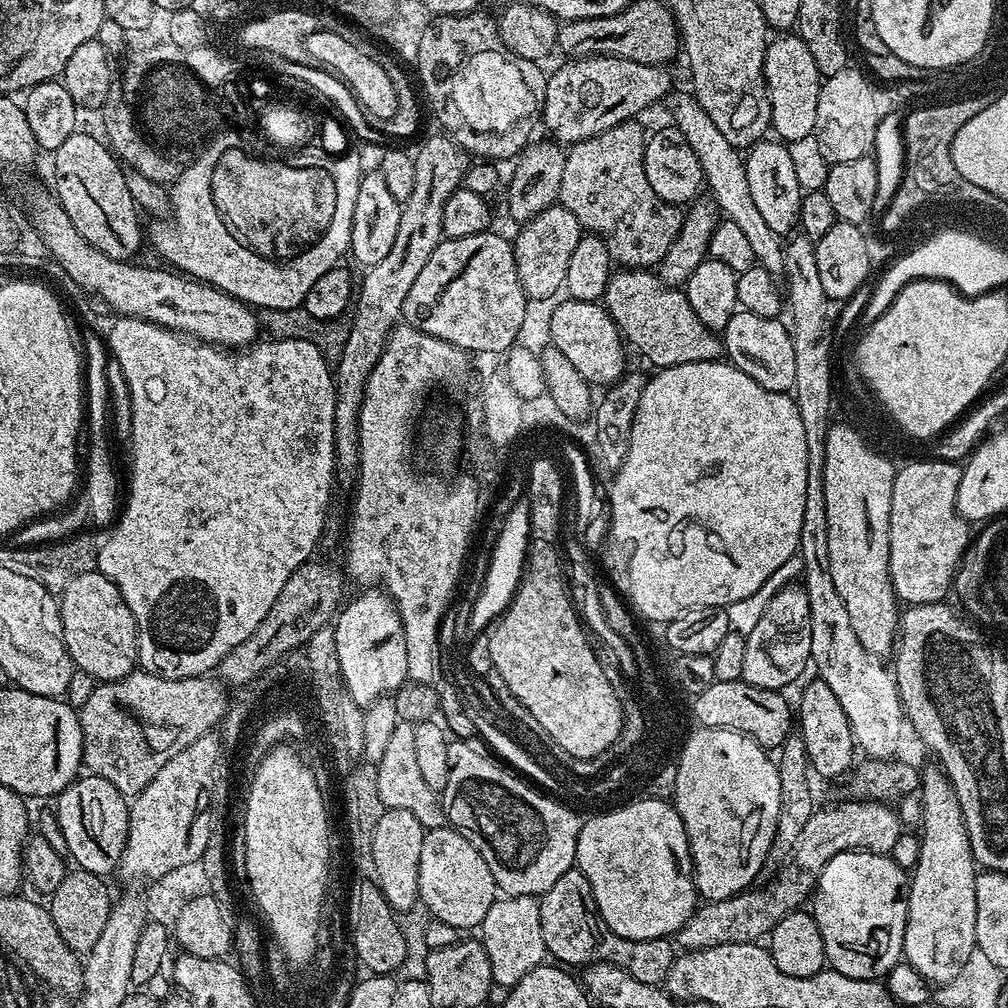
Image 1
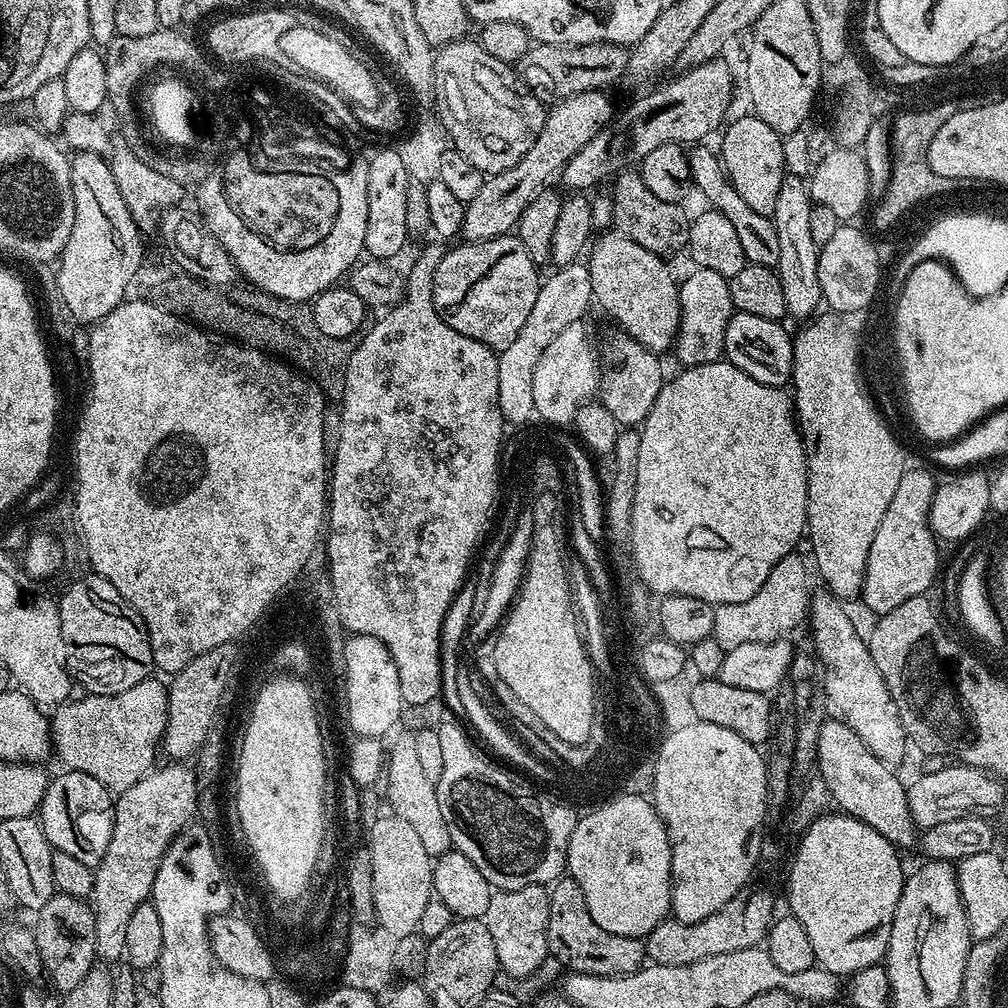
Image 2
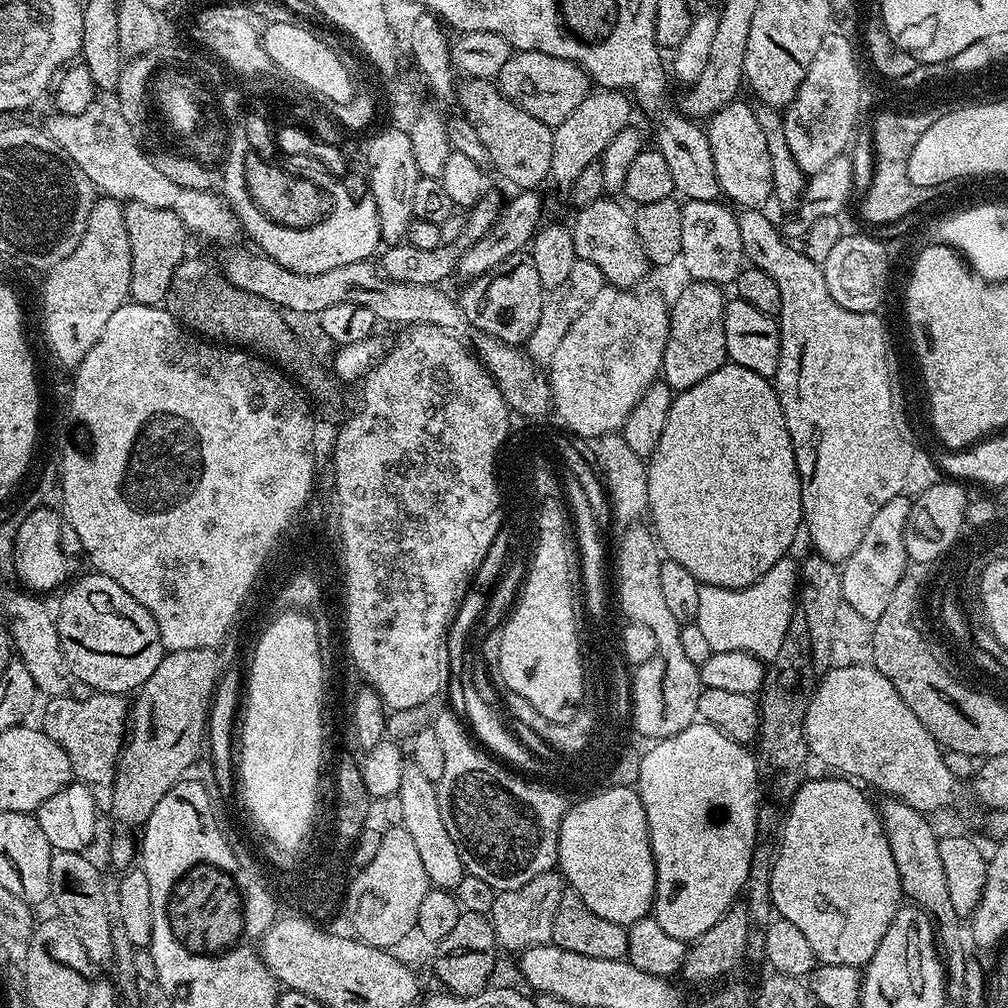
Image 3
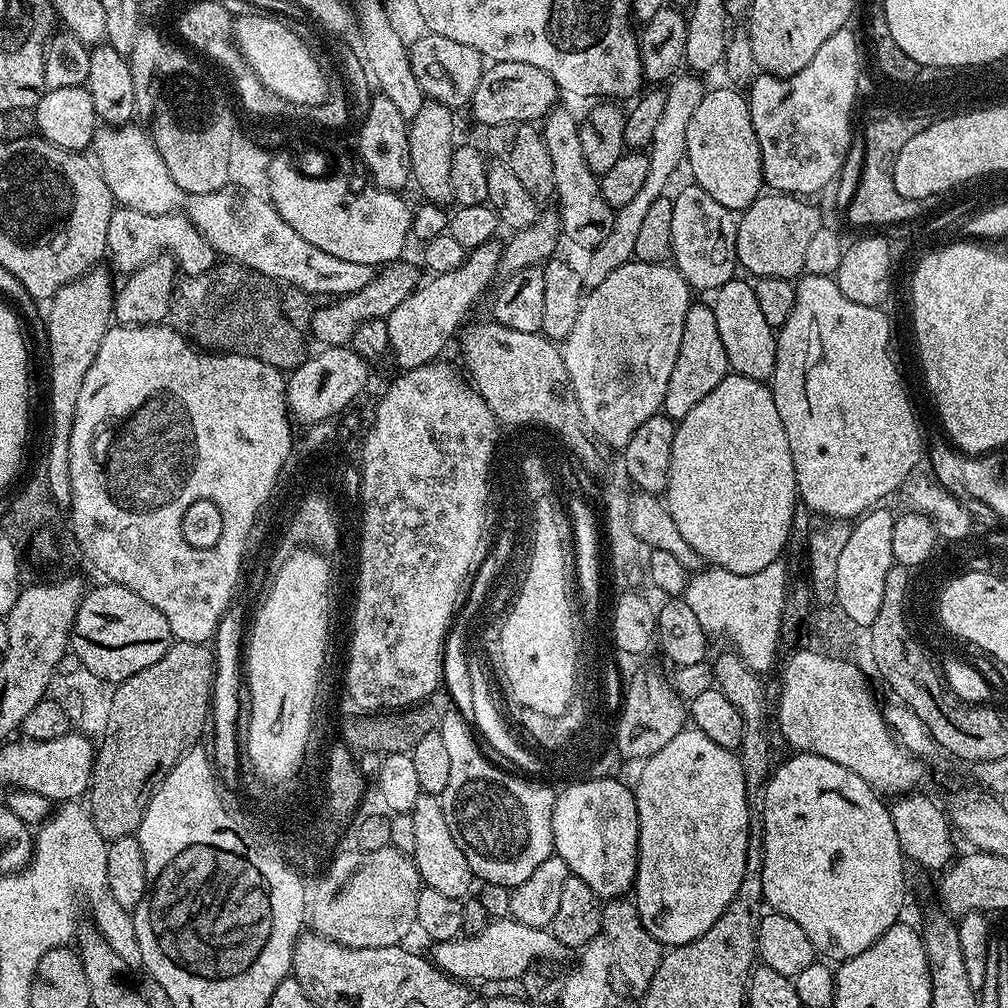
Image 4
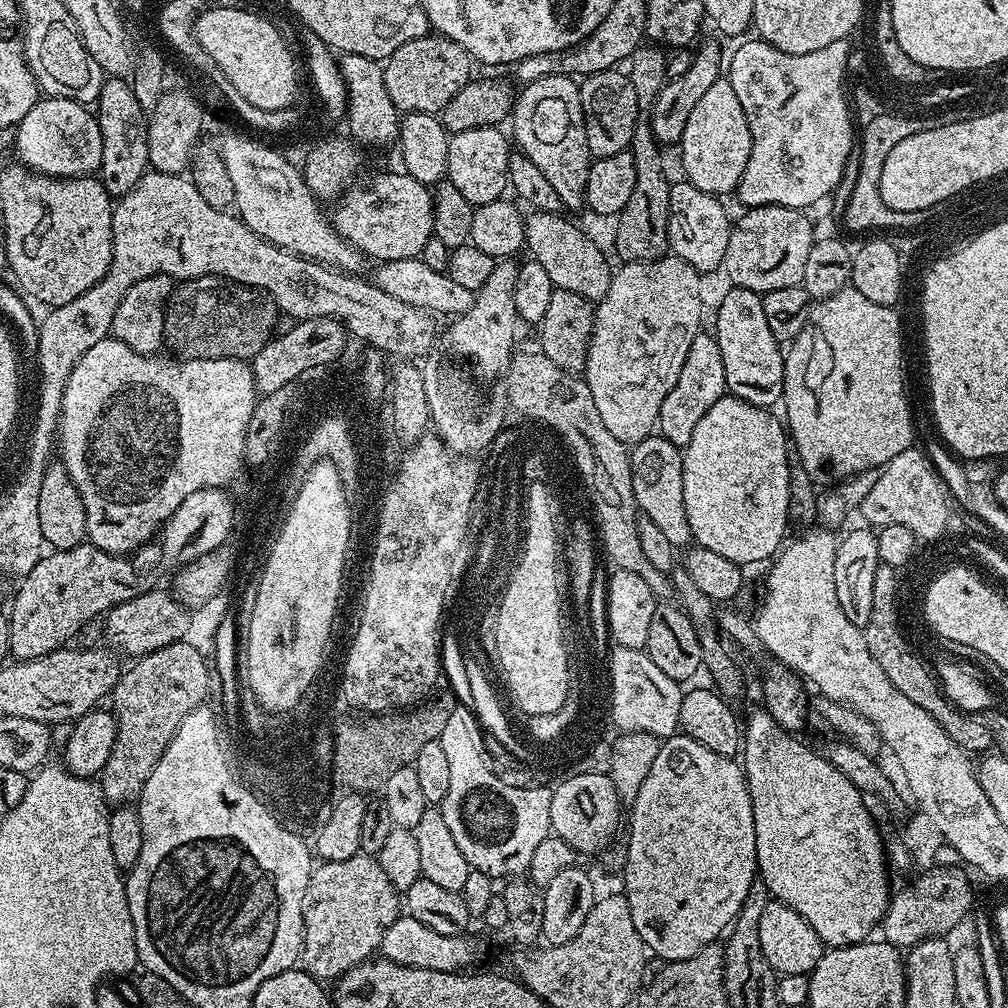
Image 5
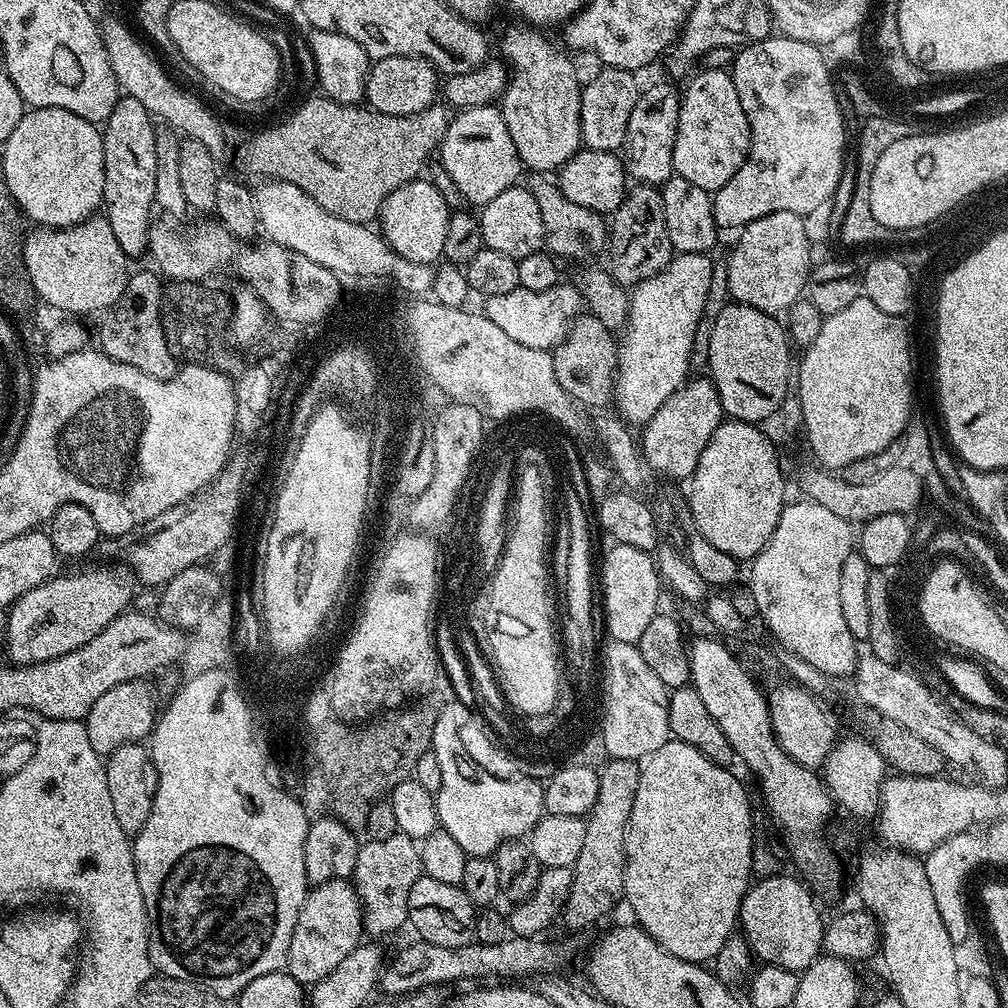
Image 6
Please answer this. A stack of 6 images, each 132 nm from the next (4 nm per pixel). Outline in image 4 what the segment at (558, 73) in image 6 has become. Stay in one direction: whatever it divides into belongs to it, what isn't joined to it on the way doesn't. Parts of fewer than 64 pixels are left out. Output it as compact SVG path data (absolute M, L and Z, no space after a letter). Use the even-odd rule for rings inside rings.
M557 106L544 117L542 135L554 166L554 200L560 203L558 211L563 235L569 236L583 250L597 248L614 226L614 209L606 202L606 198L602 198L600 177L593 174L590 166L586 166L580 141L580 124L563 106Z

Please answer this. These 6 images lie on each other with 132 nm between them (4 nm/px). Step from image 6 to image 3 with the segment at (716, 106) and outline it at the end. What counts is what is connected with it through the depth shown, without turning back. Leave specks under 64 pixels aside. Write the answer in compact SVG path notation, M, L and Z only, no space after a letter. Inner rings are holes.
M740 103L722 106L707 121L708 141L714 154L714 174L718 174L721 193L725 197L728 195L727 199L733 205L740 204L736 206L741 209L760 210L765 207L767 200L773 199L770 155L765 135L752 113L751 103Z

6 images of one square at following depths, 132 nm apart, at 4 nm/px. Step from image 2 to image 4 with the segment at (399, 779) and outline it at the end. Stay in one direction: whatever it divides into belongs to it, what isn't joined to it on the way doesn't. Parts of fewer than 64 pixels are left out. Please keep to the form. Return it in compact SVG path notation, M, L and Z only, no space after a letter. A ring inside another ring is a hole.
M421 794L418 802L414 802L411 815L414 822L414 850L410 855L415 861L420 882L423 887L446 894L449 898L463 901L474 888L474 877L470 870L470 862L466 862L466 854L454 842L454 834L450 834L450 825L446 822L446 814L442 814L439 796Z

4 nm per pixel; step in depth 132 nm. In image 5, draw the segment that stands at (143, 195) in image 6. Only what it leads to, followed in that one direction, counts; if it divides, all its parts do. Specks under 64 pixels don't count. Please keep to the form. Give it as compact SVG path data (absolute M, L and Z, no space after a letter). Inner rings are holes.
M124 78L105 79L99 98L94 101L94 112L102 130L102 162L98 176L104 179L104 188L112 198L119 198L126 195L149 171L148 121L134 96L131 83Z

